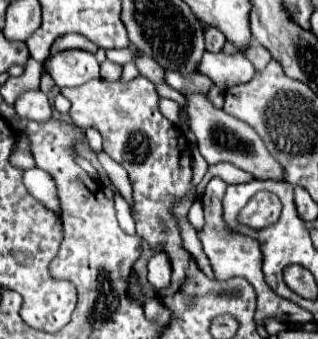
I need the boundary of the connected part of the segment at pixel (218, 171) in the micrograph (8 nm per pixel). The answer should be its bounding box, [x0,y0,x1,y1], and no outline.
[196,163,254,196]

